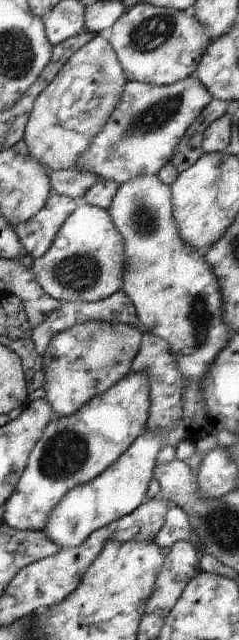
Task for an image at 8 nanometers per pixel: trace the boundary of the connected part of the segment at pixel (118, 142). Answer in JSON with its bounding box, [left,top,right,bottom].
[74,75,212,186]

